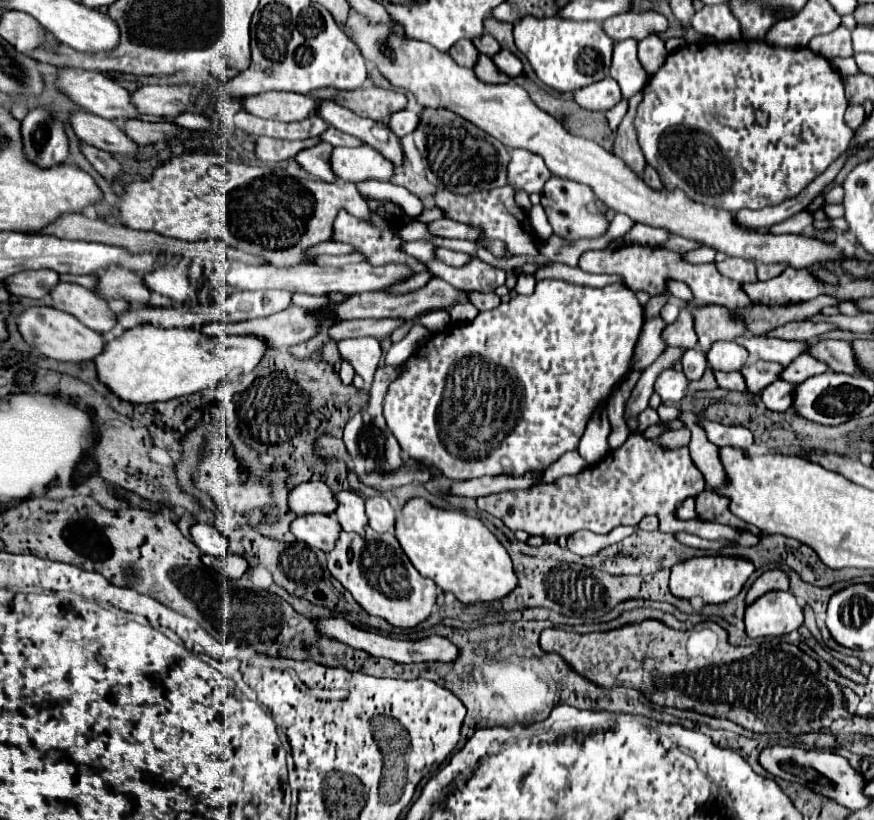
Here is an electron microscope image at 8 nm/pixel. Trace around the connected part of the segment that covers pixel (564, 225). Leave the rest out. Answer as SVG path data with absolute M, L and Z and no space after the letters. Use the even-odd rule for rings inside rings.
M551 177L545 183L543 195L541 195L541 205L547 213L547 219L549 219L549 225L553 227L553 233L559 237L565 237L569 241L603 237L609 229L609 219L605 217L607 207L601 205L601 201L597 201L597 197L593 197L593 193L587 185L581 185L577 181Z

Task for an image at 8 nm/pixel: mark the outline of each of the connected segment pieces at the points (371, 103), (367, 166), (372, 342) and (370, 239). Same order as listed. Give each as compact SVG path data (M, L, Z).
M371 85L371 87L359 87L355 91L341 91L339 101L343 107L361 117L385 121L389 113L405 107L407 97L401 91L387 91Z
M367 145L335 147L331 153L331 169L339 179L351 183L361 183L367 179L389 181L393 175L393 163Z
M373 337L345 339L345 341L339 341L339 351L341 351L341 357L351 361L353 369L363 377L365 387L371 387L383 355L379 341Z
M341 209L341 213L337 215L337 221L333 221L333 237L331 237L331 241L351 245L355 249L355 253L361 253L365 257L365 261L371 263L371 265L387 265L387 263L393 263L393 261L405 261L405 265L409 265L409 269L413 269L413 273L427 271L425 263L421 263L419 259L415 259L415 257L411 257L409 253L403 251L405 241L397 235L397 231L401 227L403 227L403 223L383 219L375 211L371 213L369 221L361 221L359 217L353 217L351 213L345 213L345 209Z

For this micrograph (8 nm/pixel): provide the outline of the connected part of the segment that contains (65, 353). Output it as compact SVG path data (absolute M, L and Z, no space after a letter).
M33 305L27 307L17 321L17 329L21 333L21 337L37 349L37 353L53 357L57 361L87 361L97 357L103 351L105 339L91 331L89 327L85 327L81 321L77 321L73 315L69 313L61 313L59 309L47 307L47 305Z

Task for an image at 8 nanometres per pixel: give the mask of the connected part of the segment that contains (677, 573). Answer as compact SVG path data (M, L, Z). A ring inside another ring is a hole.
M715 555L715 557L693 557L689 561L679 561L671 569L671 593L675 597L691 599L693 595L703 597L705 603L725 603L733 599L743 583L749 579L749 575L755 571L753 563L745 557L727 557L727 555Z

